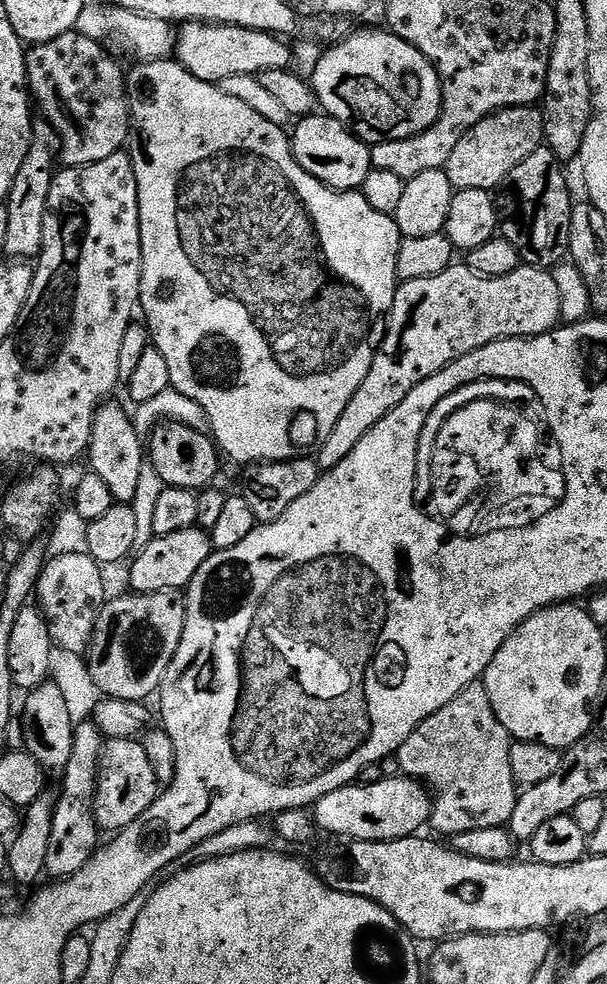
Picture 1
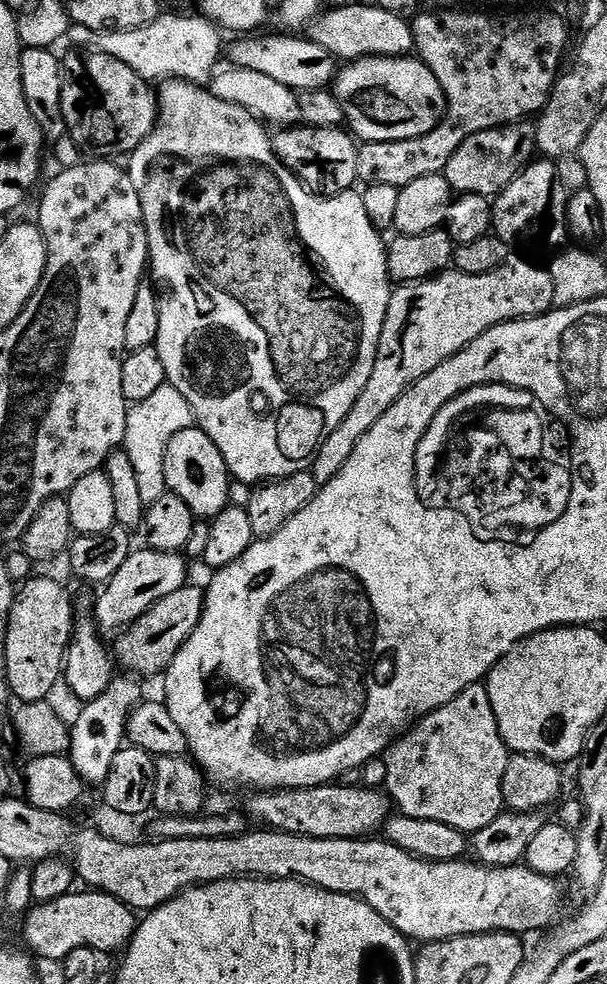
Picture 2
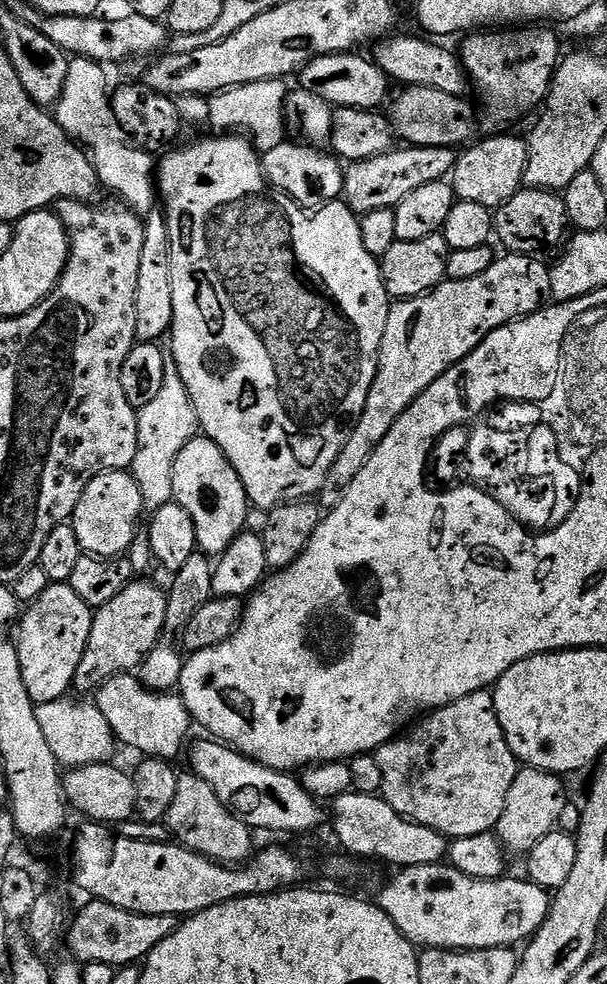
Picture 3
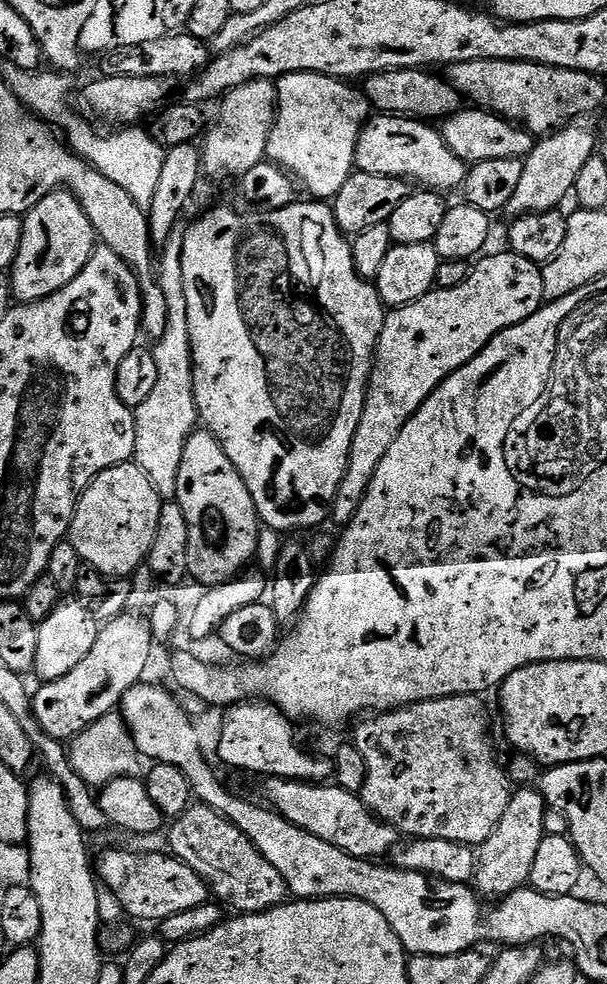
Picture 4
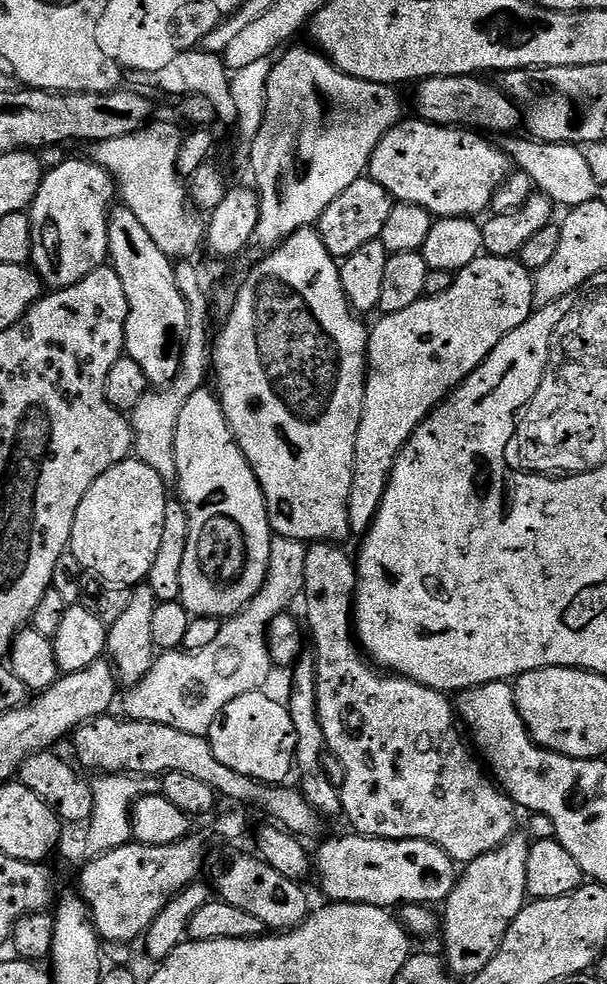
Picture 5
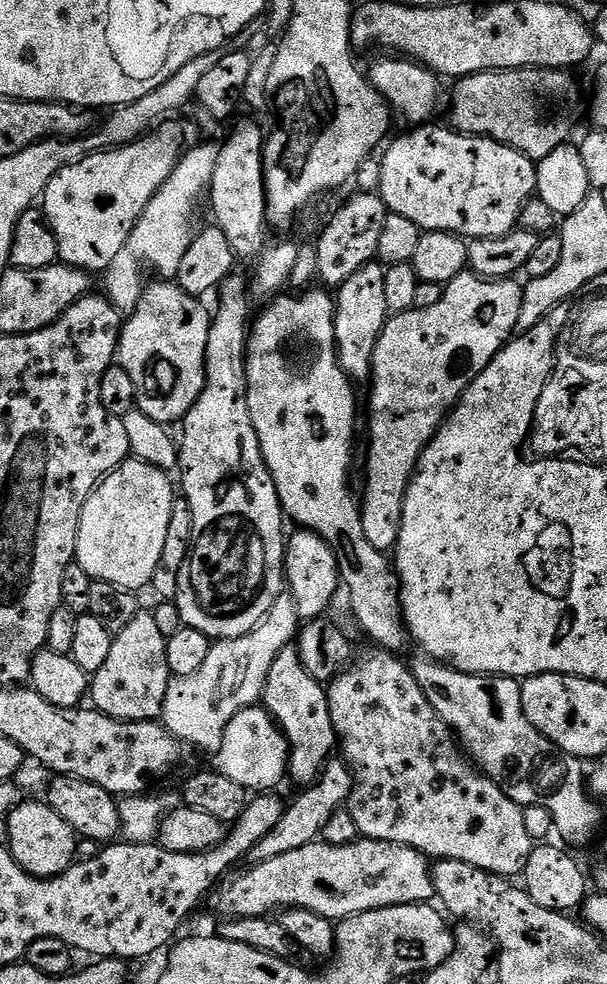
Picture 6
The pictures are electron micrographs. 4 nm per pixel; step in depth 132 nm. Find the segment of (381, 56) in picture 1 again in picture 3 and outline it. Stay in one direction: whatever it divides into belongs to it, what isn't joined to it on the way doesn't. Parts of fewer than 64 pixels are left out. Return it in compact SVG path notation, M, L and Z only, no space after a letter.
M417 84L401 87L399 90L401 92L397 96L395 93L387 105L386 120L393 133L399 139L400 136L404 139L401 141L418 148L445 148L457 146L456 144L464 146L473 139L472 112L463 104L465 101L461 97Z

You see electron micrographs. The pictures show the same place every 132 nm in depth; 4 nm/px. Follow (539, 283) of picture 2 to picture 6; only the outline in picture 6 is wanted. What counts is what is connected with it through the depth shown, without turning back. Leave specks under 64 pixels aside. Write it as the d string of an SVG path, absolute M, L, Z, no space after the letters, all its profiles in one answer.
M465 270L446 285L442 298L438 302L434 302L434 306L413 308L410 312L393 315L388 323L384 325L382 334L378 338L378 346L374 350L374 358L372 359L372 374L370 377L372 397L368 400L368 477L364 480L364 500L362 496L362 503L360 504L362 531L366 534L366 542L370 542L370 546L374 546L374 550L388 554L395 549L400 537L402 518L404 517L406 490L408 489L409 482L412 481L412 475L416 473L416 463L419 462L420 455L423 454L427 444L431 442L434 433L440 429L440 425L444 423L448 413L456 407L464 391L474 382L474 378L478 378L478 374L482 374L482 370L486 370L486 366L491 360L504 349L505 343L513 339L516 332L518 314L522 310L522 302L524 301L524 288L521 285L516 285L516 282L512 278L506 280L485 280L483 276L477 276L475 272Z

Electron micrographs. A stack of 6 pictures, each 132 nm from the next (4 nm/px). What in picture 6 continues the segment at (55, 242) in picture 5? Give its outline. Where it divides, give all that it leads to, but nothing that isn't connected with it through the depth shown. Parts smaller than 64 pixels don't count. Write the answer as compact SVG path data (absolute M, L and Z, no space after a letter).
M172 122L161 123L155 130L135 140L133 144L93 152L75 164L68 164L57 176L53 176L52 181L46 186L42 197L42 211L56 239L57 257L69 268L80 268L89 274L107 273L114 258L118 258L118 254L128 247L130 234L138 218L146 210L150 198L158 194L166 178L170 178L170 174L182 159L180 128L176 124L168 123Z

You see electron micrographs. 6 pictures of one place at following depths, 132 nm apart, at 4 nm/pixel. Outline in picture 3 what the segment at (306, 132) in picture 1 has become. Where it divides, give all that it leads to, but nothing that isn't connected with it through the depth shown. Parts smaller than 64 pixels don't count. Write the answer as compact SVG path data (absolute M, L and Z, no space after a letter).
M291 142L278 144L263 153L262 163L264 175L267 176L268 183L273 189L284 192L296 204L315 210L332 200L341 199L346 168L331 151L319 152L316 149L319 147L304 144L291 144Z

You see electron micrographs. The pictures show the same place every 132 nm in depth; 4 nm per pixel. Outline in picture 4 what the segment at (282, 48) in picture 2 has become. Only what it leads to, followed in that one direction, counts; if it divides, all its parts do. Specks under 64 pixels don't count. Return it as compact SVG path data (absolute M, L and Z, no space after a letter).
M391 68L388 72L374 72L363 81L362 91L377 113L440 122L460 111L462 98L449 86L447 79L430 73L422 68Z

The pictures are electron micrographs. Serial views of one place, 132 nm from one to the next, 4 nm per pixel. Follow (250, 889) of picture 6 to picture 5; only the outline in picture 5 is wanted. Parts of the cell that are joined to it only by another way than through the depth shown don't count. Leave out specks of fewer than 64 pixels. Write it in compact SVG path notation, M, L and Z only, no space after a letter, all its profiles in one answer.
M347 835L341 840L326 841L314 852L314 872L320 875L320 888L329 901L396 910L409 904L439 905L454 890L458 864L446 850L425 840L379 840L373 836Z

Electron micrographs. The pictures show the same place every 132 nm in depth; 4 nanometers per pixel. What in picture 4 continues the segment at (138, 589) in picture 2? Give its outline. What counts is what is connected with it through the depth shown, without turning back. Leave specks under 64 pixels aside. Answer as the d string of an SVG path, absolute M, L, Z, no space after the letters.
M125 614L101 623L90 654L86 654L86 658L82 658L70 674L41 683L41 688L35 689L32 715L46 734L61 742L71 741L103 715L115 713L126 690L145 679L144 671L148 668L148 659L154 648L151 626L143 615L132 615L136 616Z

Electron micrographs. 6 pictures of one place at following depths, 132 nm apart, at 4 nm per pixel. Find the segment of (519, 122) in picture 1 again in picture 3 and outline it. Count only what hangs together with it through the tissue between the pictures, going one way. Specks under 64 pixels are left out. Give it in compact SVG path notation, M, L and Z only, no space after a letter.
M492 136L489 140L478 140L465 147L461 156L459 153L455 157L450 183L459 199L478 202L490 210L495 210L520 191L524 184L528 145L521 137L519 140L516 136Z

